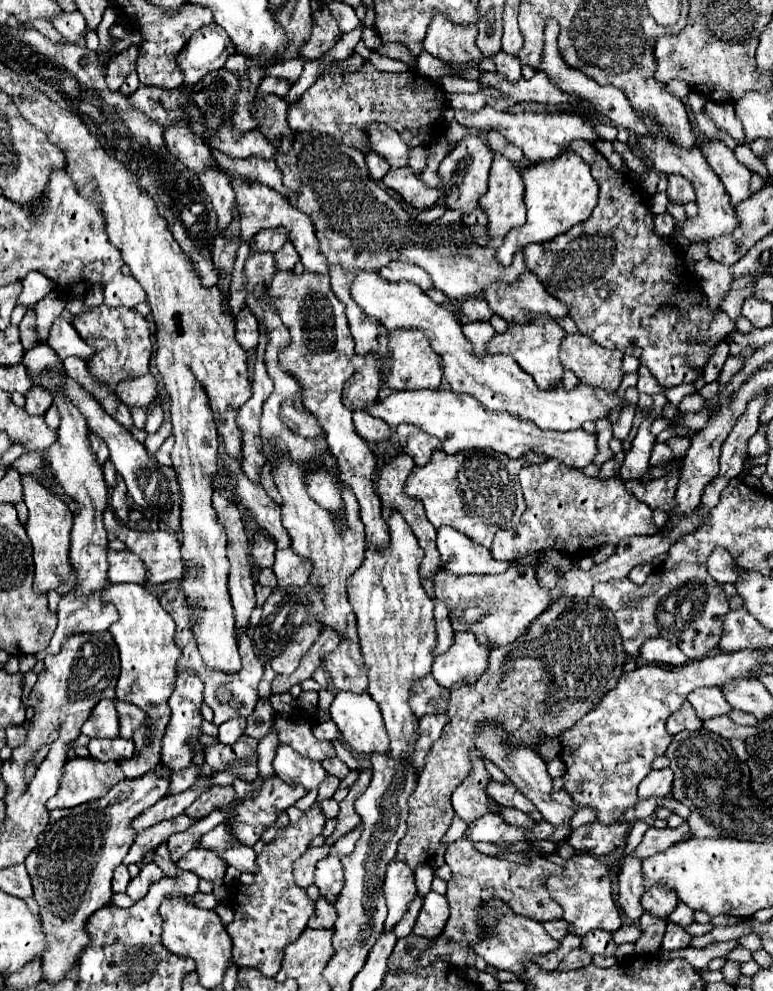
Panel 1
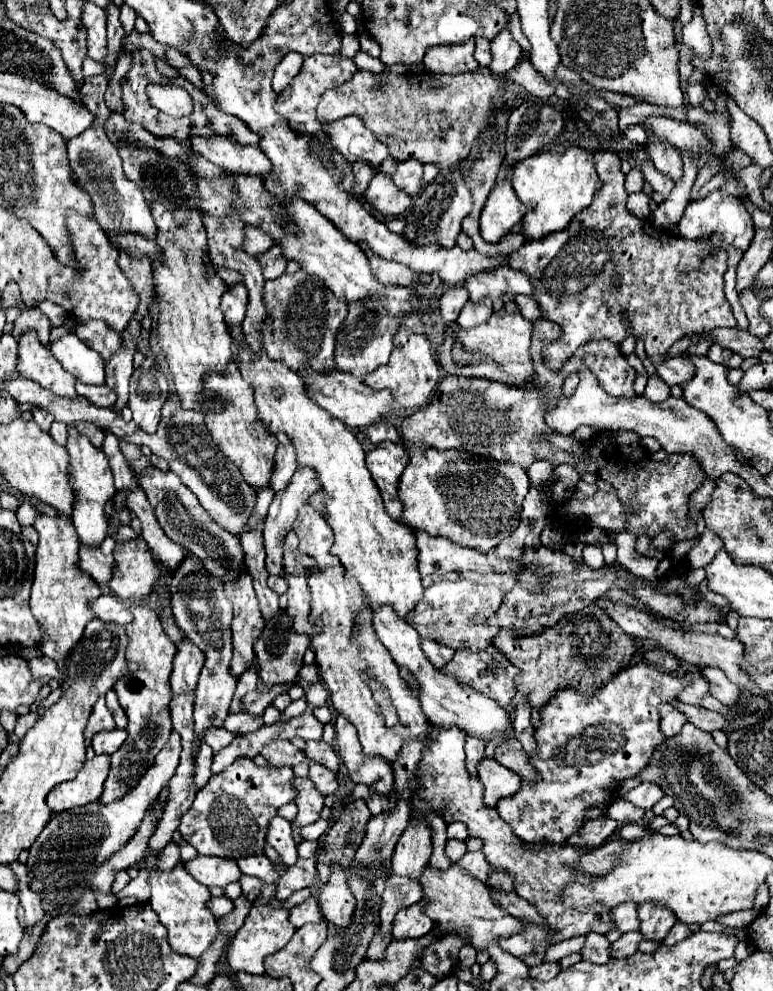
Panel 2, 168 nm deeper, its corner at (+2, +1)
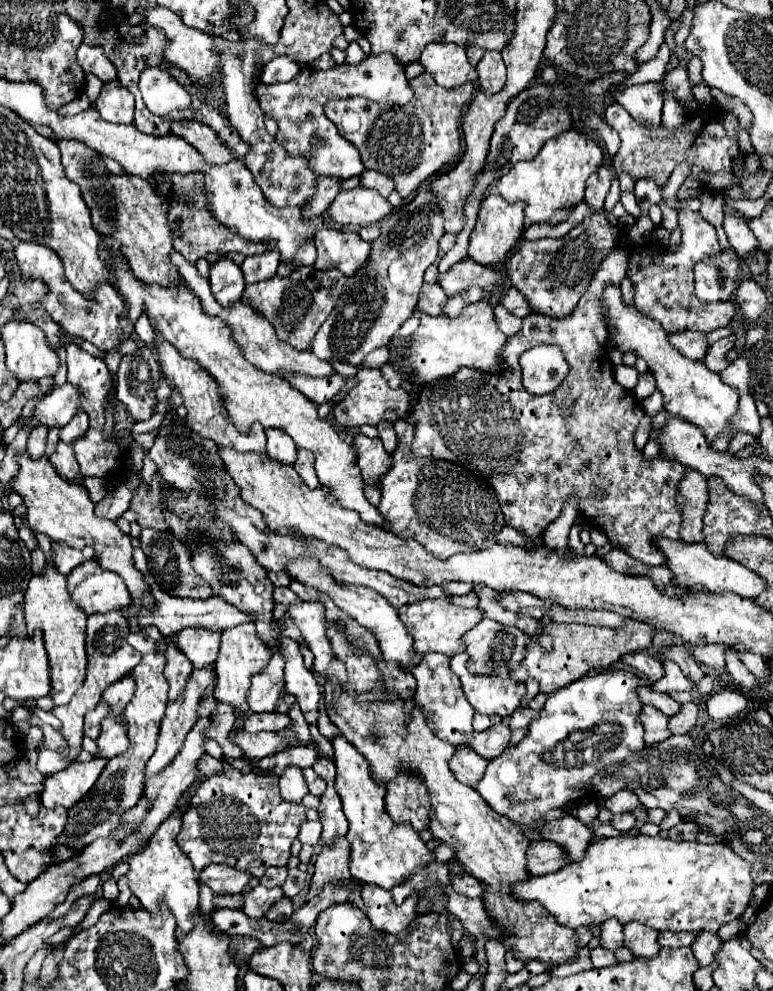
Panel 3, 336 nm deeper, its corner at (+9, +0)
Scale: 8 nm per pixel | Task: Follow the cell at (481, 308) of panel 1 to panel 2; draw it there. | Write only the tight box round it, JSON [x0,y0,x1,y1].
[440,287,470,323]

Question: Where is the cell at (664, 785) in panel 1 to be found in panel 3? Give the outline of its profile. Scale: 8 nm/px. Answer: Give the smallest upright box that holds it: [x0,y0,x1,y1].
[605,790,639,814]

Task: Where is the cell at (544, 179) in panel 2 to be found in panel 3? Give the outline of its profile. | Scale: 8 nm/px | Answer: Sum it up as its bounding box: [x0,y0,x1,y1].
[497,128,603,222]

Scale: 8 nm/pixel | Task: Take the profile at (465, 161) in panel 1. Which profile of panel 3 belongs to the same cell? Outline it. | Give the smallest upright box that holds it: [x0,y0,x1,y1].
[309,190,445,366]

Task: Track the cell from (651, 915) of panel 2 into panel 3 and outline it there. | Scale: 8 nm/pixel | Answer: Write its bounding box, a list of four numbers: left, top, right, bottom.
[625,922,659,958]

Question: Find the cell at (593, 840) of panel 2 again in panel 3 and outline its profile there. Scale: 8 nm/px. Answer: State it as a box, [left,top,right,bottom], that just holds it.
[541,816,593,862]

